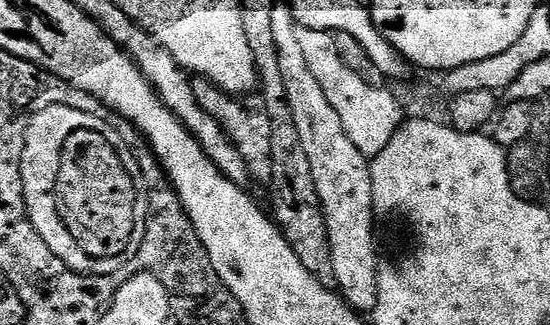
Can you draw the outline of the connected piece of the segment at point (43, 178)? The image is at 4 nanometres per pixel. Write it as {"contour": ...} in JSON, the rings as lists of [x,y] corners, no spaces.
{"contour":[[[70,102],[59,103],[47,103],[40,112],[32,114],[28,119],[26,133],[23,135],[24,146],[21,168],[28,218],[42,236],[44,242],[48,244],[51,255],[55,259],[66,260],[74,266],[72,268],[77,273],[114,276],[120,273],[118,271],[126,263],[125,257],[96,259],[94,256],[88,255],[83,246],[79,244],[76,235],[69,228],[53,190],[52,179],[55,179],[57,175],[57,168],[62,161],[66,145],[74,135],[77,135],[79,128],[88,126],[88,122],[94,119],[88,110],[74,107]]]}

